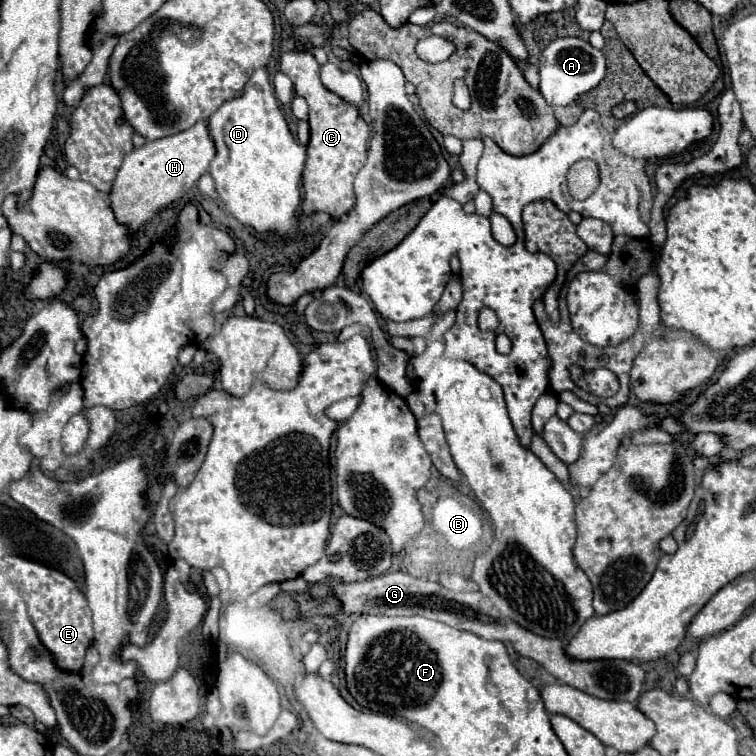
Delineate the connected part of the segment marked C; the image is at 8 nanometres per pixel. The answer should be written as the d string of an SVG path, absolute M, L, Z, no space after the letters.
M294 55L284 63L282 69L294 81L296 95L304 97L310 105L310 119L308 119L310 121L310 143L308 143L308 167L306 167L306 175L304 175L304 203L302 203L302 209L304 209L304 213L326 211L332 217L340 217L340 215L348 213L354 207L352 183L354 183L356 173L362 169L362 165L366 161L368 141L370 141L370 127L360 117L360 113L354 105L344 103L340 97L336 97L336 93L328 91L322 85L318 69L316 67L312 69L312 57L310 55Z

